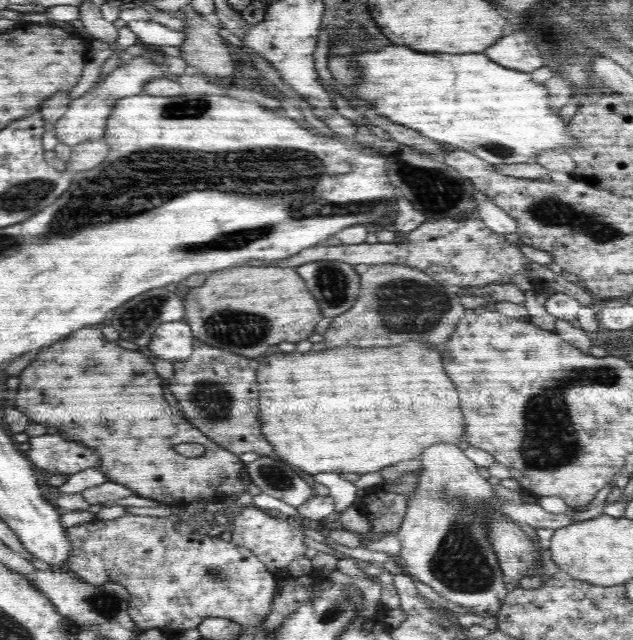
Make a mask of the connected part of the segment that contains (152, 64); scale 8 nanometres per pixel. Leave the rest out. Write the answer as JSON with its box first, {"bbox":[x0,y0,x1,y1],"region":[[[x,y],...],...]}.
{"bbox":[53,47,168,147],"region":[[[152,47],[149,48],[147,56],[131,57],[127,64],[115,68],[111,74],[107,74],[105,78],[98,80],[97,86],[91,88],[85,96],[73,100],[67,106],[65,114],[53,126],[58,142],[72,147],[88,140],[103,138],[105,125],[112,114],[116,100],[145,93],[144,84],[147,81],[163,78],[168,74],[167,65],[163,63],[163,55],[156,52]]]}

